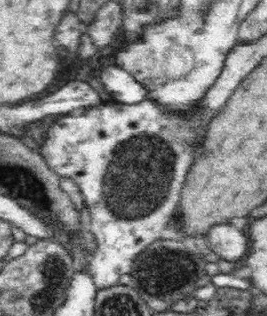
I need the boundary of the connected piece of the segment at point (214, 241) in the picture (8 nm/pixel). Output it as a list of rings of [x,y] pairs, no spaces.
[[[217,226],[207,236],[207,244],[225,260],[239,260],[247,252],[247,236],[231,226]]]

